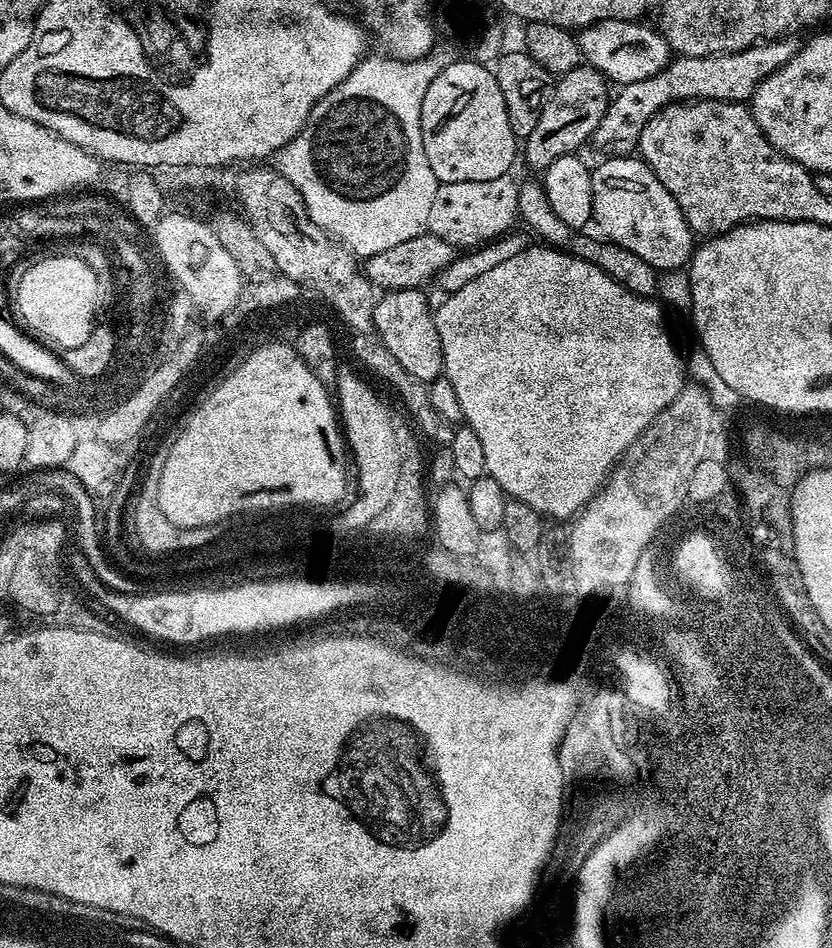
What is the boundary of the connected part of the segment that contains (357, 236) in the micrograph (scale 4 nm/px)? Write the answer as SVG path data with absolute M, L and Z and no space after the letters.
M436 54L419 58L384 58L388 60L371 60L365 58L350 75L330 94L326 94L312 107L302 130L287 146L278 152L278 169L297 188L302 202L311 218L333 239L340 241L357 258L367 258L374 254L382 254L382 250L390 250L390 246L398 246L401 242L410 242L410 238L418 238L428 232L427 218L430 206L433 205L438 181L434 170L430 170L430 162L426 162L426 150L422 146L422 98L426 98L426 90L430 90L430 82L440 73L442 60Z

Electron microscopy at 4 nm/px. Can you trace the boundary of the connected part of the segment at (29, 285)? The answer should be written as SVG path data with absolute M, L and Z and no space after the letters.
M56 254L32 264L20 276L20 285L14 288L14 303L22 310L29 329L37 337L43 338L49 345L60 350L67 350L74 346L82 346L86 338L90 338L92 329L88 325L89 318L95 317L95 302L98 298L98 282L94 270L74 256Z

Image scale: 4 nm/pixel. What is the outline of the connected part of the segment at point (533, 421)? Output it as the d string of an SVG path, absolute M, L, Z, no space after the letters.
M547 246L538 247L540 248L524 248L522 254L514 254L514 258L492 267L487 274L474 278L474 282L466 282L462 290L447 293L443 297L445 300L440 305L435 305L434 319L438 338L442 342L443 375L447 376L450 386L454 386L454 391L458 394L458 403L462 405L464 415L463 423L472 428L482 442L487 475L492 476L498 486L502 486L505 496L526 502L526 506L545 518L564 522L575 517L584 505L592 501L592 497L603 488L608 473L615 468L624 451L684 389L686 360L685 357L680 357L680 352L664 325L665 309L655 299L632 293L598 266L569 252Z

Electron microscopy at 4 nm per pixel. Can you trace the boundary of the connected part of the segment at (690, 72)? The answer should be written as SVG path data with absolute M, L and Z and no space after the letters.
M777 38L755 44L746 50L727 52L717 56L676 56L668 61L658 74L642 78L642 82L630 82L611 97L605 116L594 130L590 144L601 148L604 154L632 154L637 151L646 122L668 104L689 100L751 101L754 90L774 70L788 62L798 47L792 38Z

